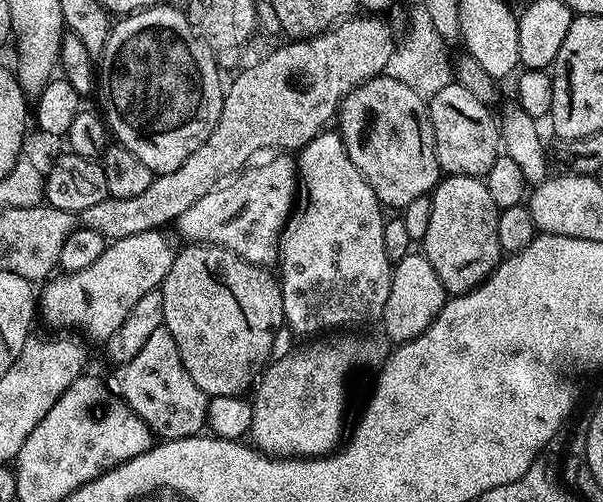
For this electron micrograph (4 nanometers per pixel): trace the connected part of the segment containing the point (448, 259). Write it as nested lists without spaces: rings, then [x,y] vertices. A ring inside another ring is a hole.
[[[446,176],[437,182],[431,203],[431,223],[423,242],[425,258],[435,267],[446,294],[460,295],[478,289],[503,260],[499,247],[499,212],[491,191],[479,177]]]

